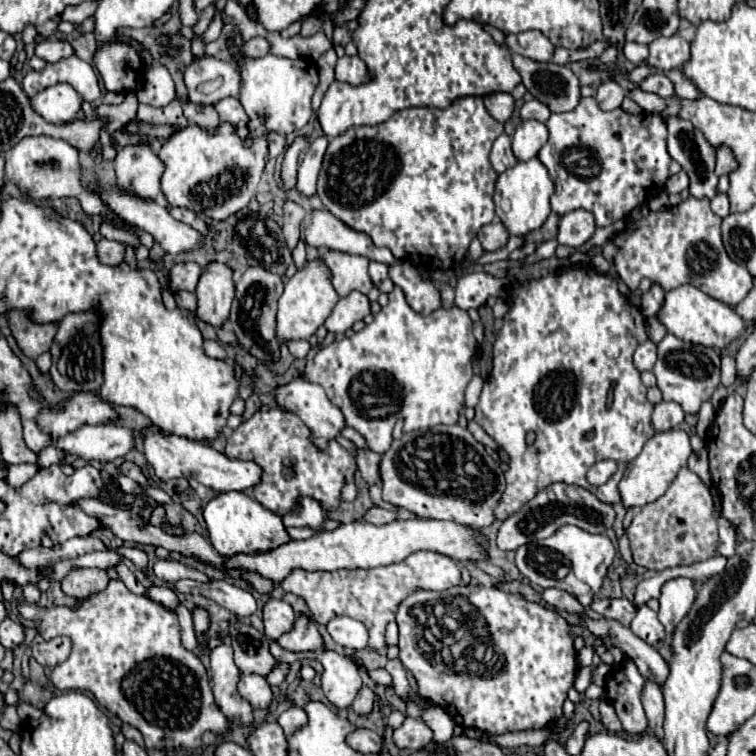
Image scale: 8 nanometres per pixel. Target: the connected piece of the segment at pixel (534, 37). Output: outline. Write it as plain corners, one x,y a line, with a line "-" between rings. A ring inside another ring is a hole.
536,30
520,32
520,34
506,34
506,46
514,54
522,54
534,62
550,62
554,54
552,42

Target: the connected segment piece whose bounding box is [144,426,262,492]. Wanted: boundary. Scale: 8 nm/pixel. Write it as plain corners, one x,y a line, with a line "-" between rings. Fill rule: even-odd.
148,428
144,432
144,456
154,466
154,472
160,480
170,478
190,478
194,476
200,484
216,490
216,492
248,492
258,486
262,480
262,468
252,460
240,460
240,458
228,458
226,454
214,450
208,444
192,442
188,438
180,436
162,436
160,430

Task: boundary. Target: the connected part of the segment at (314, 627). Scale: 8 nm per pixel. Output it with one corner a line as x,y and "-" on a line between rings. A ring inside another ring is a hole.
298,616
294,630
284,634
278,640
278,644
290,652
306,652
306,650
314,650
318,646
324,646
320,640
318,624
306,616

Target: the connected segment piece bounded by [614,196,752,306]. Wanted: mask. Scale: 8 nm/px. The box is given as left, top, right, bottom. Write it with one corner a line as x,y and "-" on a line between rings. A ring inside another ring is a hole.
694,196
668,210
650,212
616,236
618,252
614,264
620,278
630,290
636,290
642,278
650,278
664,290
690,282
704,294
710,294
728,306
736,306
752,288
752,276
746,268
728,258
720,238
720,222
722,220
710,210
710,202

